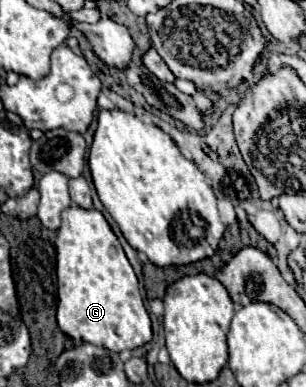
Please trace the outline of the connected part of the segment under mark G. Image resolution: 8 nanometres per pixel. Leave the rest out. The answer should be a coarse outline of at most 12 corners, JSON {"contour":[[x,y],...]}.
{"contour":[[97,209],[57,231],[57,323],[109,351],[151,341],[125,251]]}

